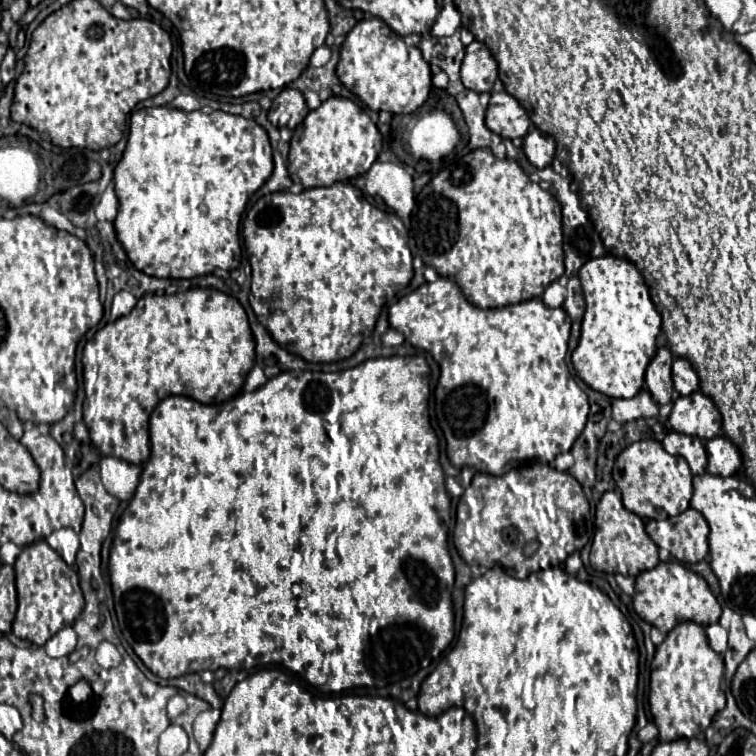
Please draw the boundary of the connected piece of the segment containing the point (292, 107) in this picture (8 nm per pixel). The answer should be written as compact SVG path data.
M287 87L273 101L273 107L269 109L267 117L273 125L295 129L305 119L307 113L309 113L309 109L307 109L307 103L303 99L303 93Z

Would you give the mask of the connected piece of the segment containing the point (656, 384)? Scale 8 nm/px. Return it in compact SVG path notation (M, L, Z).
M661 345L651 363L647 365L645 385L657 403L671 403L671 393L673 393L671 363L673 363L671 351Z

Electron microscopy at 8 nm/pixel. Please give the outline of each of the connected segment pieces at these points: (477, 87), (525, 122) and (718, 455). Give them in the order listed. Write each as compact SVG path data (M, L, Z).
M473 41L465 47L465 59L461 65L461 81L467 89L477 93L491 93L497 79L497 61L489 47L481 41Z
M493 91L487 105L487 127L503 139L525 137L529 131L529 115L523 111L519 101L507 91Z
M723 435L705 441L707 471L713 475L735 475L739 471L739 449Z

